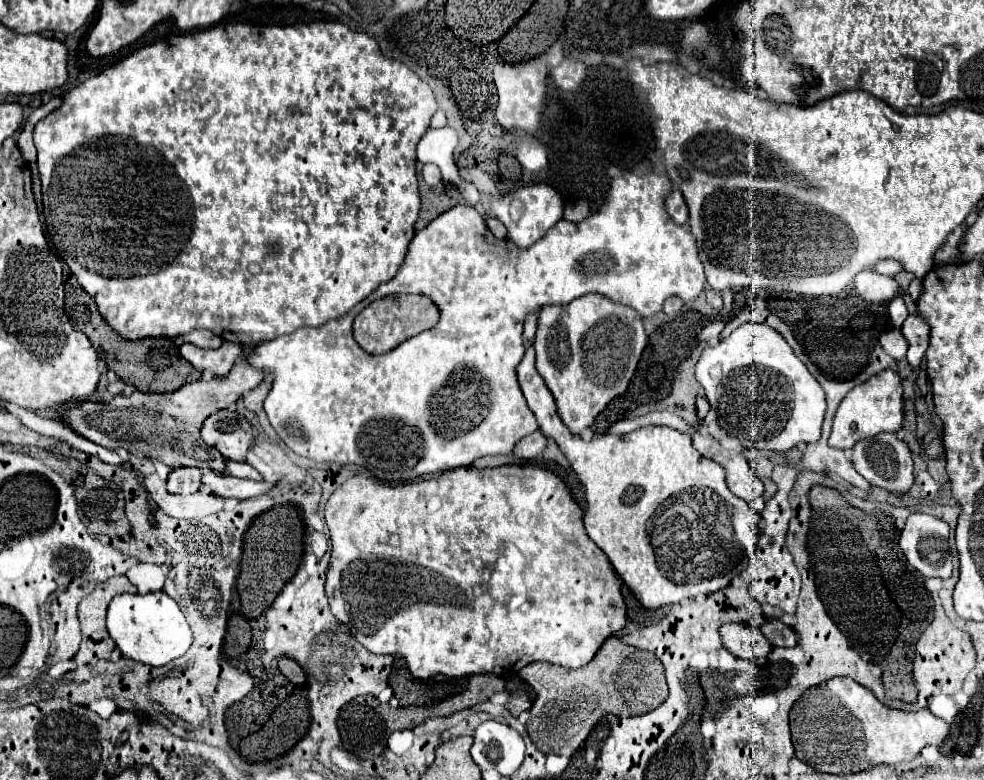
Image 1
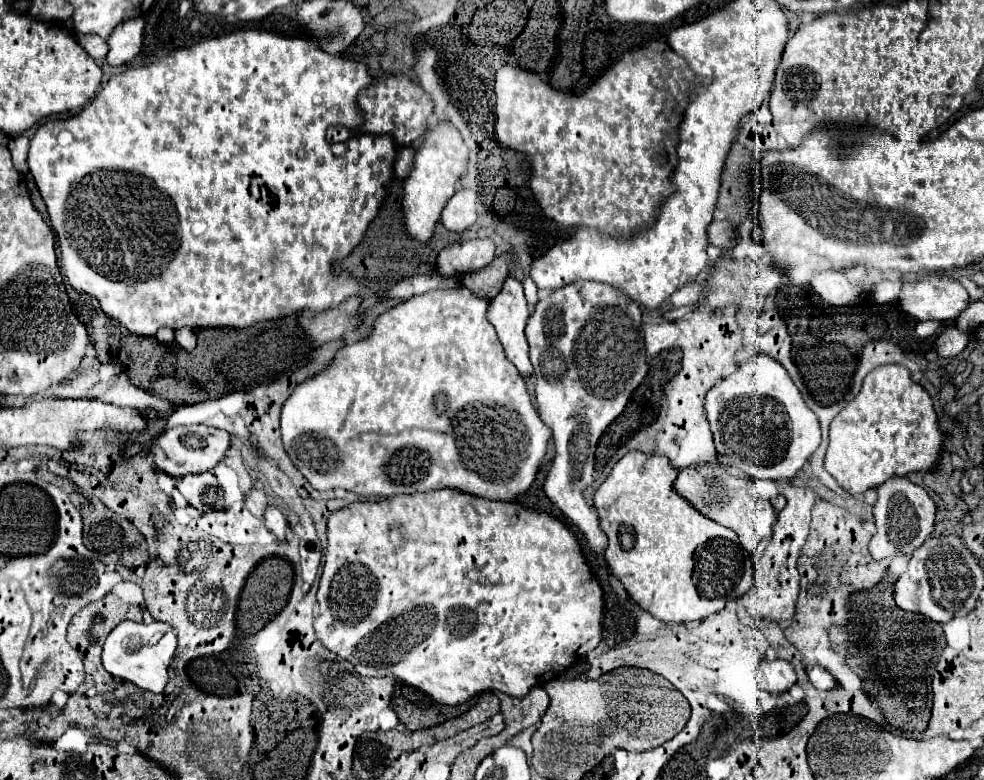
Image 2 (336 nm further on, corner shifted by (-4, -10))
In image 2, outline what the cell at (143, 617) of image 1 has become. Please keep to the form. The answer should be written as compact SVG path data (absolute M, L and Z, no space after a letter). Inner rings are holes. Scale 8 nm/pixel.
M126 619L124 623L116 625L116 629L108 635L102 651L102 665L114 677L130 681L140 689L162 693L168 683L168 669L174 661L176 649L178 649L178 637L172 625L164 621L152 621L150 625L146 625Z

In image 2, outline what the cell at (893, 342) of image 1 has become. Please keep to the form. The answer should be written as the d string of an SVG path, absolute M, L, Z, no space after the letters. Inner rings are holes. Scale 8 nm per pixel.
M946 327L936 337L936 353L940 357L956 357L968 343L968 335L962 333L958 327Z

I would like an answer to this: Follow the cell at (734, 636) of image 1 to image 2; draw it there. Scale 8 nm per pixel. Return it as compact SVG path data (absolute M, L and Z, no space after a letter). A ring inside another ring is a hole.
M762 659L758 673L760 673L760 687L768 693L788 691L796 683L794 667L784 659L774 659L774 661Z

